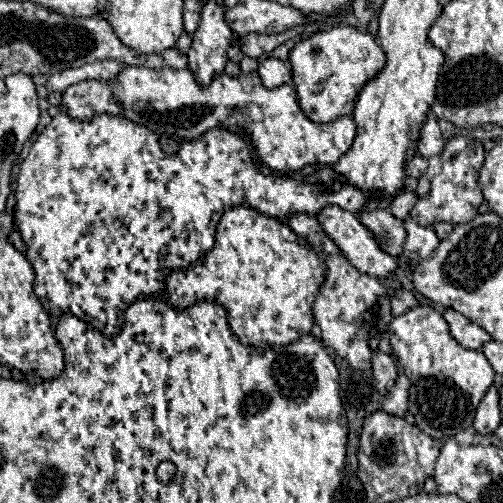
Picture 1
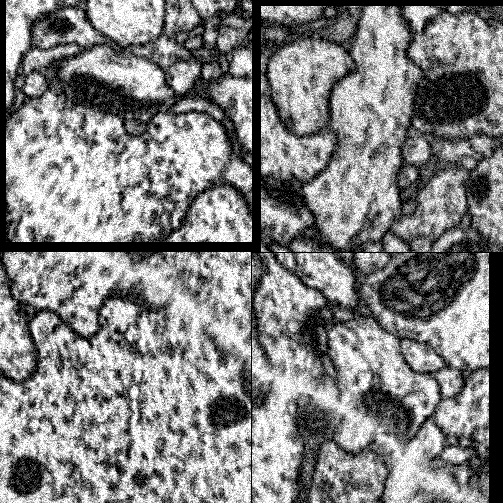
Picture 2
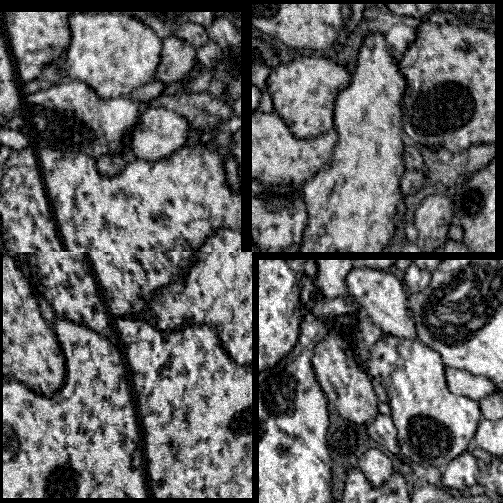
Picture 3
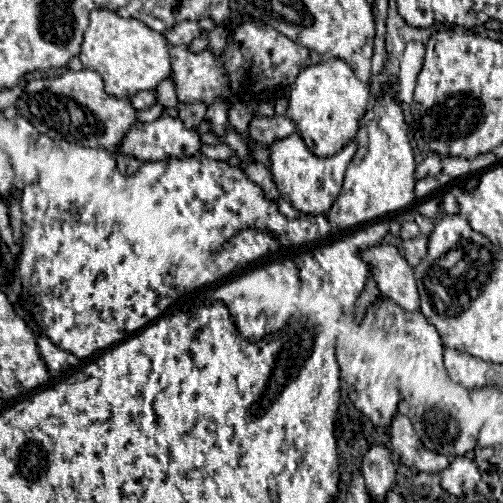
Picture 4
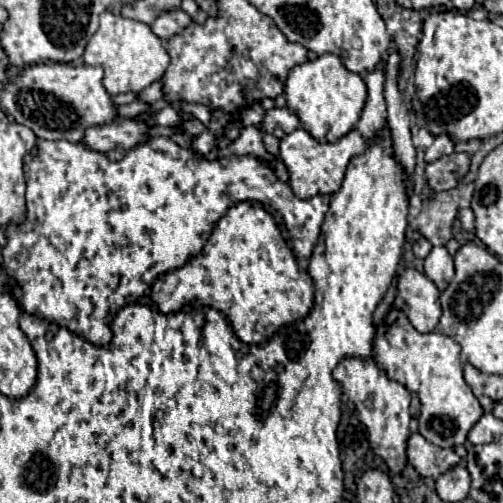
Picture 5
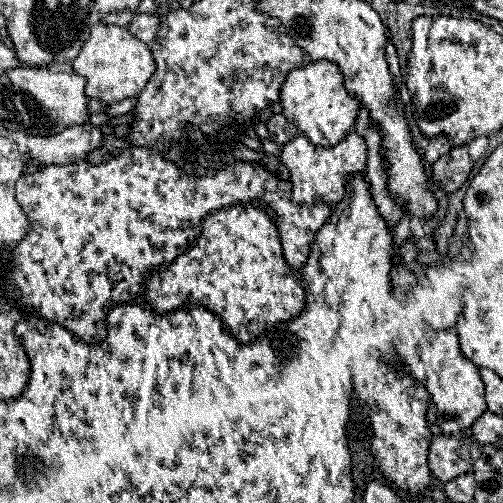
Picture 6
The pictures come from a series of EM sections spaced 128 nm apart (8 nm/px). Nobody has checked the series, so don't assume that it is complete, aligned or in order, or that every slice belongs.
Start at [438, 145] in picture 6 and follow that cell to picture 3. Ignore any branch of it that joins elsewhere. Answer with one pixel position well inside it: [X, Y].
[413, 159]

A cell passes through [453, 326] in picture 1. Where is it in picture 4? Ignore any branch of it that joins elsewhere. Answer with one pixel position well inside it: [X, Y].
[471, 372]

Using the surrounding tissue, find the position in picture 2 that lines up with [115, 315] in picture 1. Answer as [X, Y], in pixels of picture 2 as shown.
[90, 317]

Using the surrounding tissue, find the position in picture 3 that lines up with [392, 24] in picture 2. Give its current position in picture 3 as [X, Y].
[386, 37]

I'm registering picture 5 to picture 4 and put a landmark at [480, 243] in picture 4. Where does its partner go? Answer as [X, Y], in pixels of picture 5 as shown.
[494, 259]

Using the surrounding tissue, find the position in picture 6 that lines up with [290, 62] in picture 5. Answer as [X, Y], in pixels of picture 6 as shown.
[283, 66]

